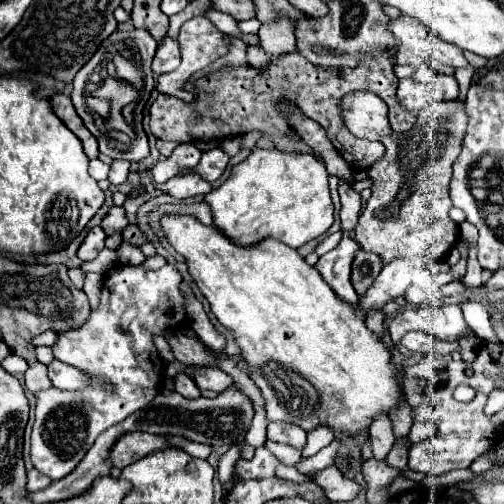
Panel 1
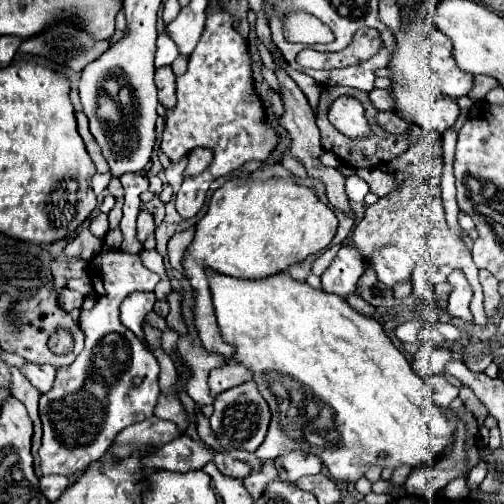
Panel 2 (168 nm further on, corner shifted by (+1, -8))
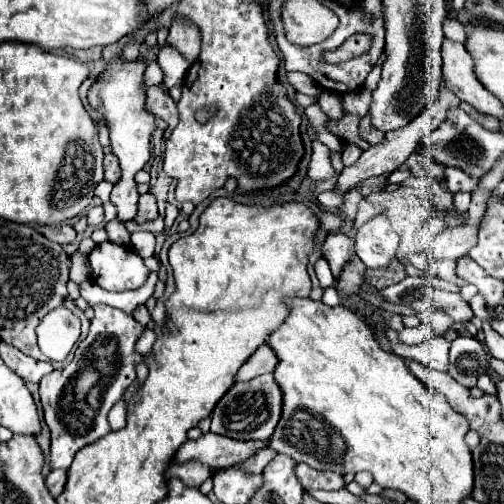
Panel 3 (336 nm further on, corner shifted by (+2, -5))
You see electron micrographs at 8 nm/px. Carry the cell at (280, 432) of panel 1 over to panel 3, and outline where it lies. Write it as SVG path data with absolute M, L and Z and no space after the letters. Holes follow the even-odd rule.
M296 463L296 477L302 483L302 487L306 491L310 489L326 489L326 491L334 491L334 489L342 489L344 487L344 479L340 473L332 473L332 471L316 471L304 463Z

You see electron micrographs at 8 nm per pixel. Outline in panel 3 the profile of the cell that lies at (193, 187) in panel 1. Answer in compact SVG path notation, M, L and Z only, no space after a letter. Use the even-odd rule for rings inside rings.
M122 55L114 57L106 69L96 77L92 87L88 89L88 103L94 111L98 111L108 127L110 133L110 149L118 157L122 177L114 185L110 201L118 209L120 221L130 221L136 217L136 203L138 203L138 191L134 175L150 161L150 137L156 129L156 115L146 109L146 85L144 85L144 61L126 61Z

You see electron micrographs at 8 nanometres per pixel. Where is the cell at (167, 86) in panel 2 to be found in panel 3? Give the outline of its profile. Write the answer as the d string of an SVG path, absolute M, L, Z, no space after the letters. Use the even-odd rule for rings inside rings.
M162 83L158 85L152 85L148 89L148 109L152 109L152 113L156 113L156 117L164 119L168 127L164 131L163 140L166 141L178 121L178 109L176 109L176 103L174 99L170 97L170 93L164 89Z

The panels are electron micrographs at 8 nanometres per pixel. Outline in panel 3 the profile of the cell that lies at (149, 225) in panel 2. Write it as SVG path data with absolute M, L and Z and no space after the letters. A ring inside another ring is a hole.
M146 193L146 195L140 195L140 201L138 201L138 215L136 215L136 223L138 225L144 225L144 223L150 223L158 217L158 207L156 207L156 199L152 193Z

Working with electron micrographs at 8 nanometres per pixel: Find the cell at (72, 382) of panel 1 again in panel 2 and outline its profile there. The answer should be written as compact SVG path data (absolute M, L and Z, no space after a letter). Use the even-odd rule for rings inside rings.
M25 362L21 368L23 376L39 390L39 392L49 392L49 388L53 386L53 378L55 378L55 368L49 366L49 364L31 364L31 362Z

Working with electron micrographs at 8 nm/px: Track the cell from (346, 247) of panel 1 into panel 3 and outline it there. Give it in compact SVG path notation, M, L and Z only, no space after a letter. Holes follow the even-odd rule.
M334 233L326 239L324 247L322 247L322 257L330 263L332 275L338 281L344 265L356 257L356 243L352 237L344 235L344 233Z

